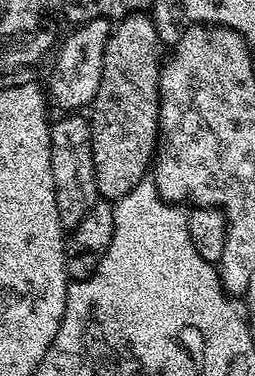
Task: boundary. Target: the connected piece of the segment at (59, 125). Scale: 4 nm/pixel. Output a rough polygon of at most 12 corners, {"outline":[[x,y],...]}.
{"outline":[[91,124],[51,125],[57,217],[76,227],[99,198]]}

